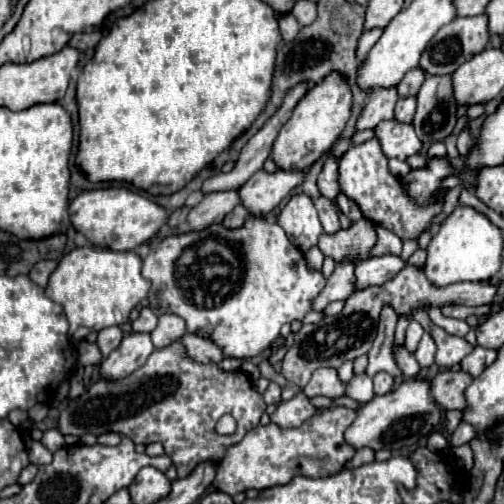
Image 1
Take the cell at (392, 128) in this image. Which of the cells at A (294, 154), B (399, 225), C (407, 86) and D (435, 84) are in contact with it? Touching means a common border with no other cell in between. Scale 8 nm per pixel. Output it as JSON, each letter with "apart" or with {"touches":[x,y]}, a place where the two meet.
{"A":"apart","B":{"touches":[381,148]},"C":"apart","D":{"touches":[417,135]}}

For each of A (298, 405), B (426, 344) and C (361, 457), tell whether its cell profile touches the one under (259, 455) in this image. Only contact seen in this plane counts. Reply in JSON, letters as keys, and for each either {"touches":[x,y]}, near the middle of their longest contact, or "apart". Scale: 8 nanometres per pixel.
{"A":{"touches":[293,427]},"B":"apart","C":{"touches":[349,459]}}

